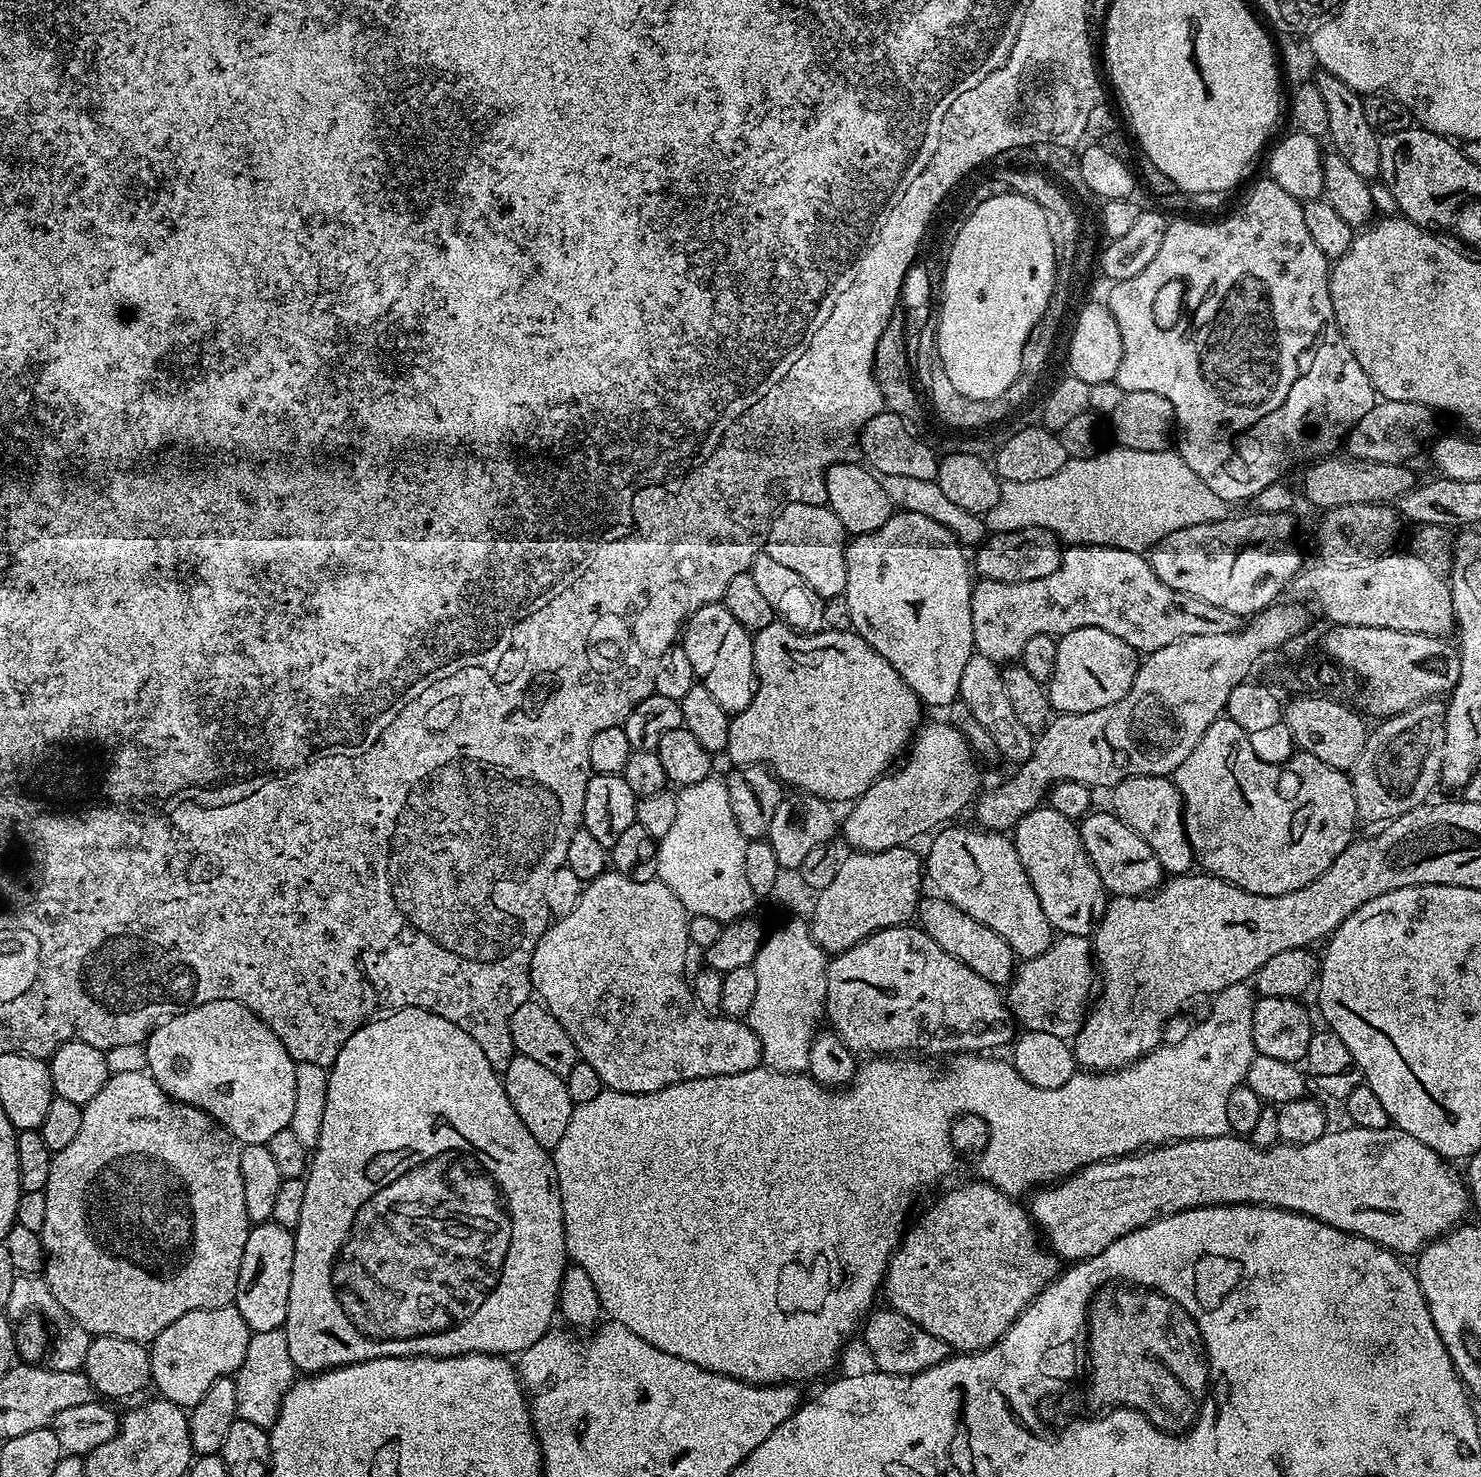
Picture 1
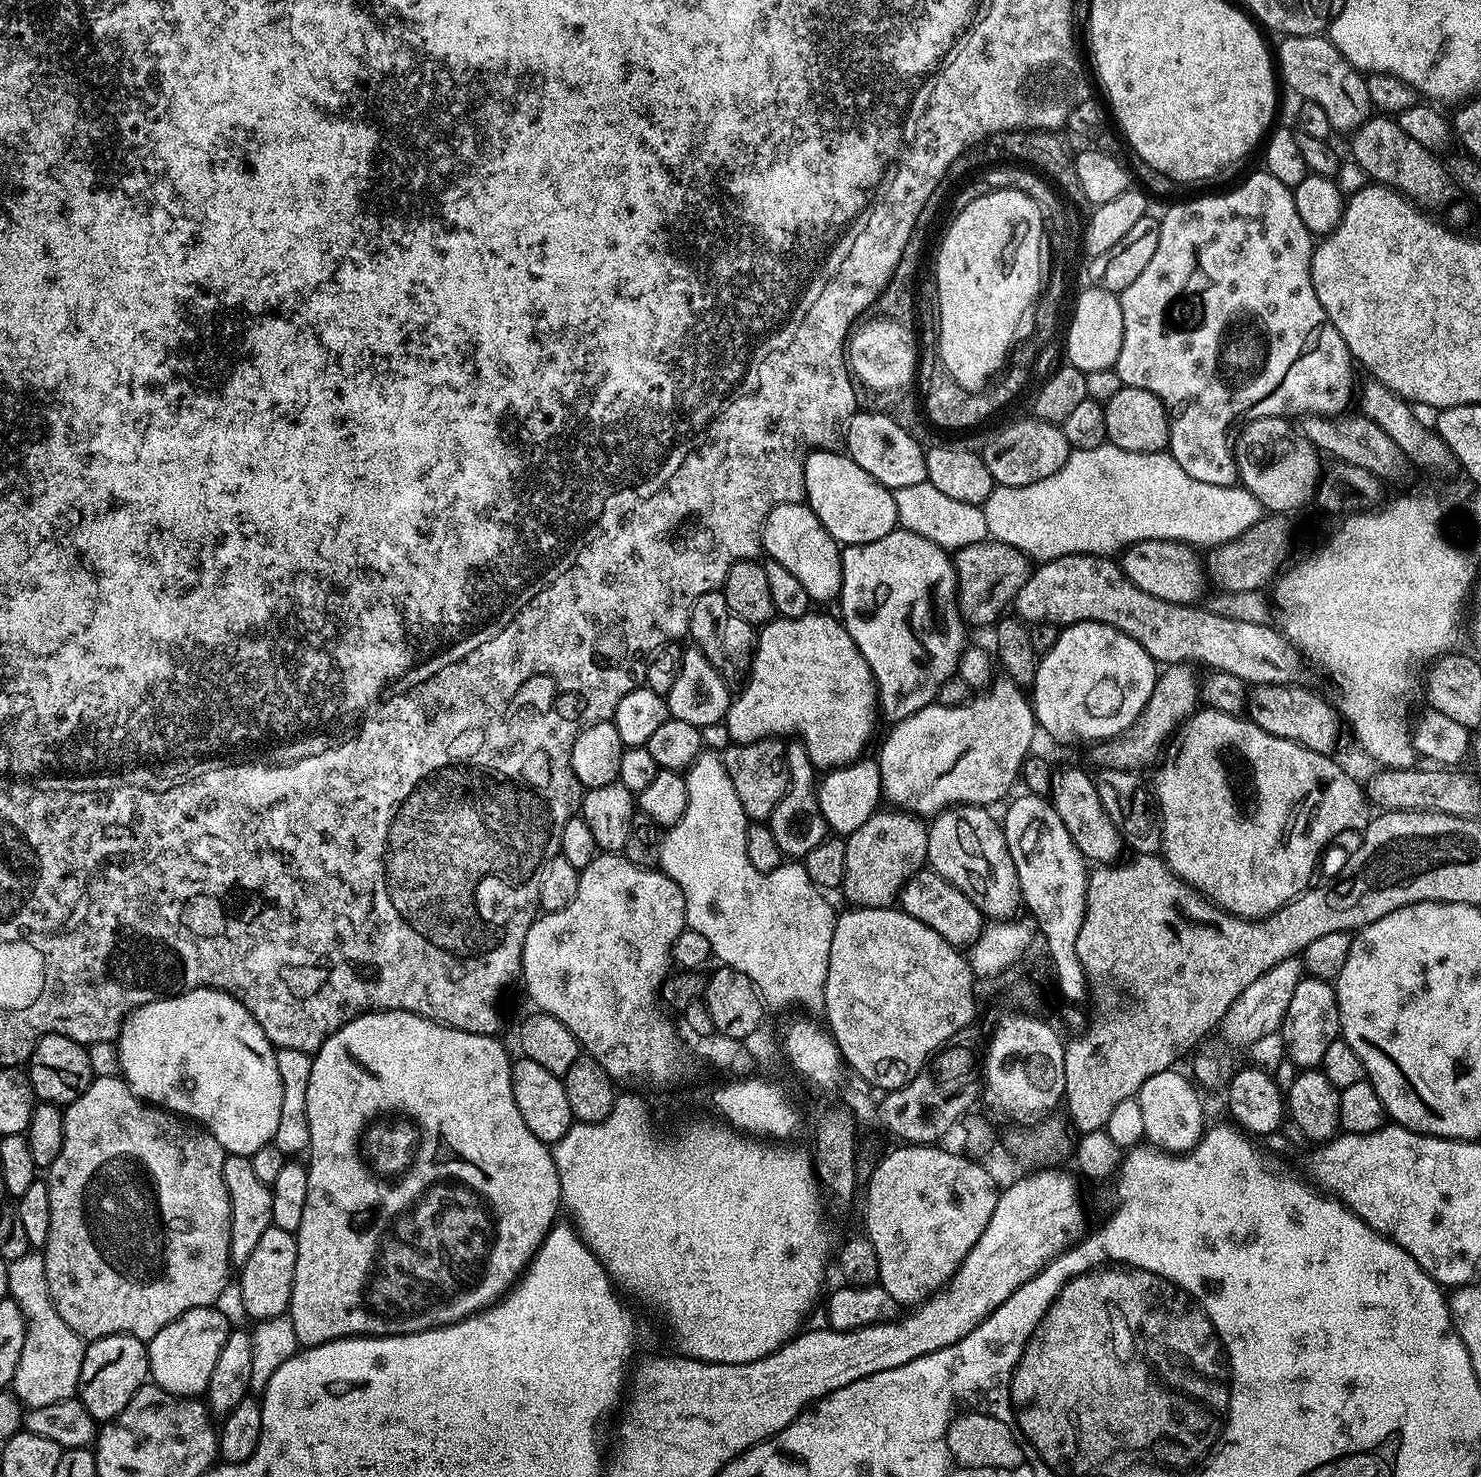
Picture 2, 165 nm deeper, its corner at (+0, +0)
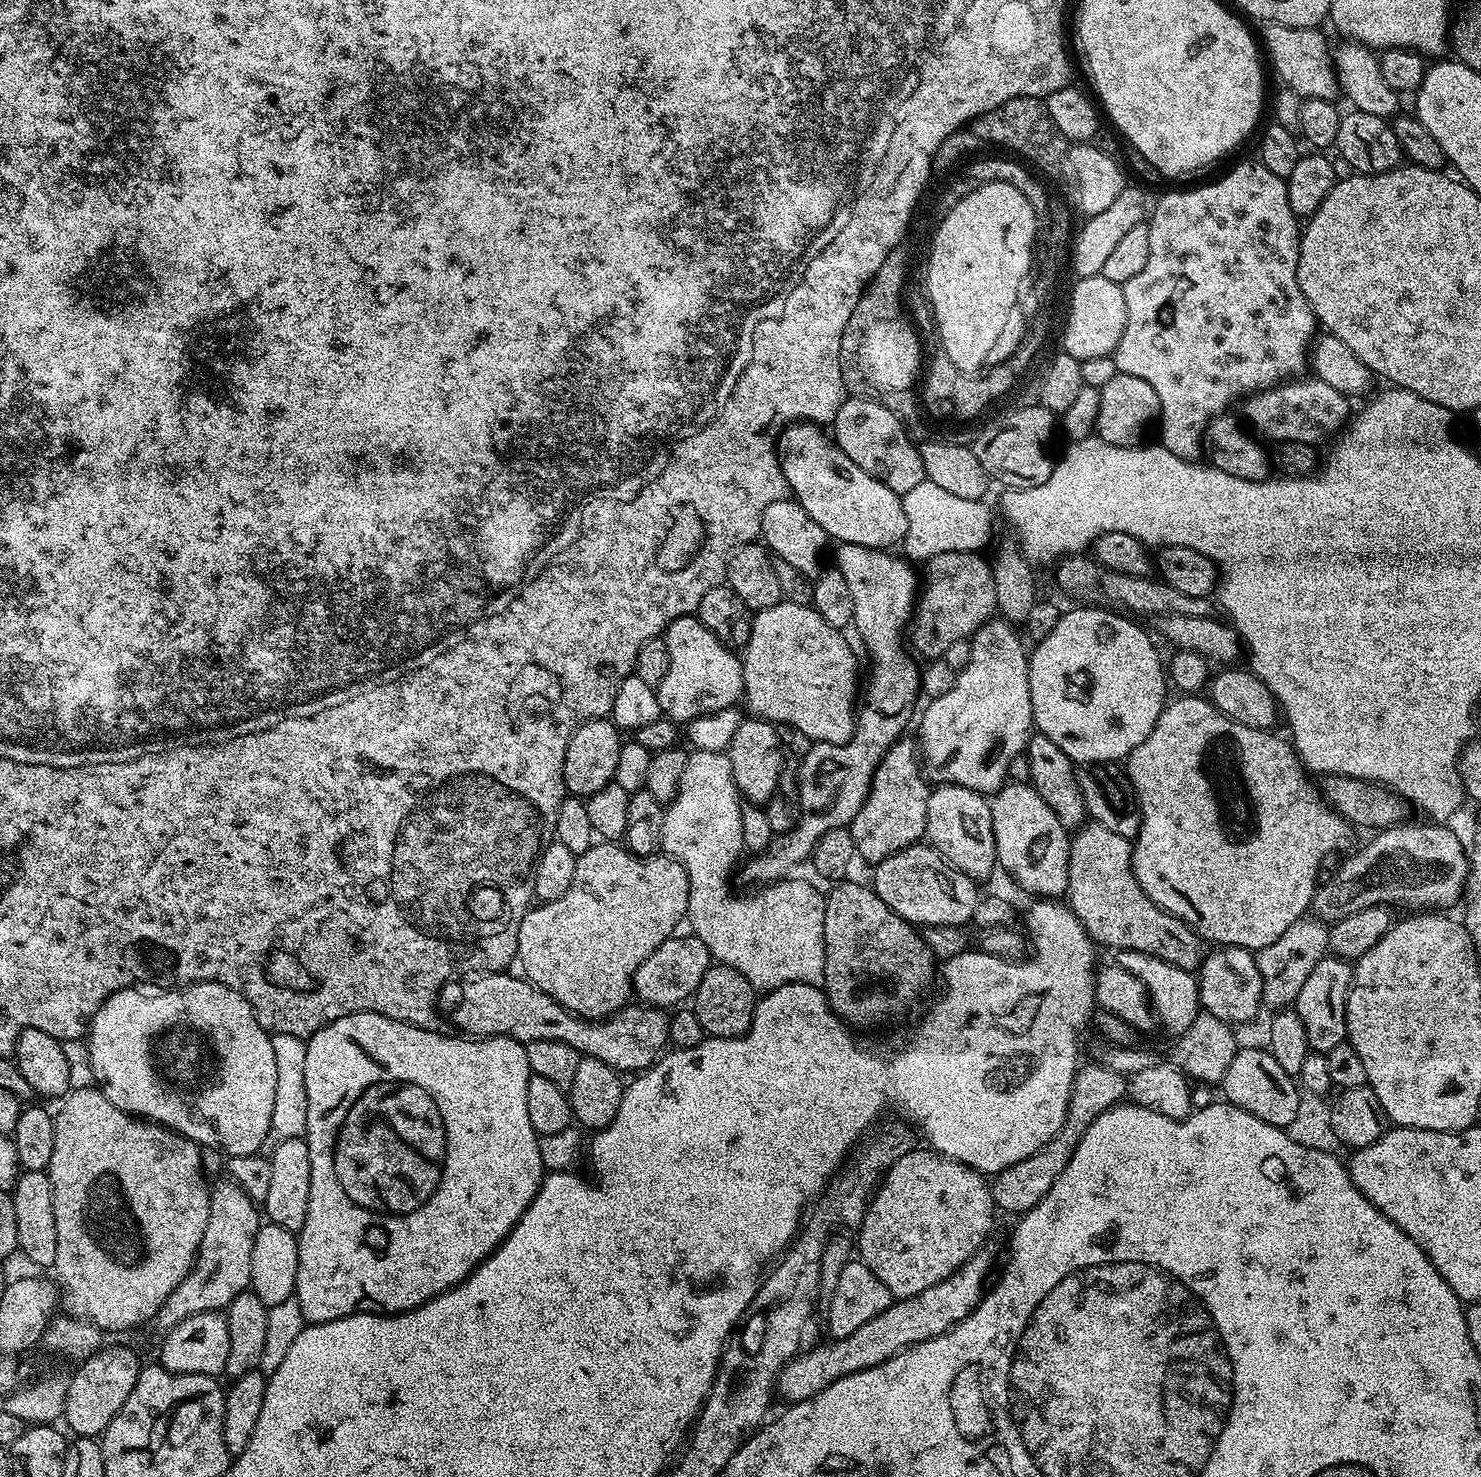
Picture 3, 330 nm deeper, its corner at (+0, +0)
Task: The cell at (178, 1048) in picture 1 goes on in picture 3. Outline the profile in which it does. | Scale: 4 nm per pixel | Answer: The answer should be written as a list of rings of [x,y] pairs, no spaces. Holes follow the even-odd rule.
[[[202,982],[201,984],[189,984],[187,986],[176,986],[171,990],[160,990],[157,996],[147,996],[144,992],[136,992],[135,987],[124,988],[112,996],[107,996],[90,1021],[90,1027],[86,1033],[86,1043],[90,1050],[90,1062],[92,1063],[92,1074],[100,1091],[118,1106],[118,1110],[128,1112],[131,1116],[151,1120],[164,1125],[185,1136],[188,1140],[208,1148],[221,1148],[228,1158],[234,1156],[254,1156],[265,1147],[270,1130],[270,1114],[274,1110],[274,1089],[278,1083],[278,1069],[274,1063],[274,1046],[272,1036],[264,1031],[264,1027],[258,1022],[256,1012],[238,994],[238,990],[230,990],[230,986],[222,986],[218,982]]]

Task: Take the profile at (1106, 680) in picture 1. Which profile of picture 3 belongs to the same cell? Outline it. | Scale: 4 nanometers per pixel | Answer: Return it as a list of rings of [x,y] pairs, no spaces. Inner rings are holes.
[[[1076,606],[1073,612],[1065,611],[1060,617],[1058,626],[1050,630],[1048,637],[1031,649],[1028,657],[1028,681],[1030,682],[1030,702],[1032,703],[1032,723],[1038,729],[1039,735],[1048,736],[1050,742],[1058,746],[1073,762],[1080,760],[1116,760],[1122,754],[1134,751],[1137,744],[1144,741],[1144,737],[1150,734],[1152,725],[1158,718],[1162,707],[1160,695],[1169,691],[1170,684],[1162,671],[1162,660],[1160,664],[1160,652],[1152,648],[1152,640],[1139,628],[1135,619],[1121,614],[1116,610],[1109,610],[1104,606]]]

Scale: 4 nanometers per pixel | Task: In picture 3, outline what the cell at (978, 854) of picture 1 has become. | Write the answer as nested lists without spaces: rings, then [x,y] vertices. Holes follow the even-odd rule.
[[[941,784],[933,787],[929,791],[928,801],[926,802],[926,840],[937,852],[942,854],[942,858],[947,864],[954,866],[959,872],[966,874],[974,881],[983,882],[992,871],[997,871],[998,861],[996,859],[996,843],[994,842],[994,826],[992,825],[992,805],[981,793],[970,790],[969,788],[963,788],[957,784]]]

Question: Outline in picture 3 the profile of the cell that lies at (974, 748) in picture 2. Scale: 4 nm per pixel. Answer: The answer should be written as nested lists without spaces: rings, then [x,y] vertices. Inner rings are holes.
[[[1003,618],[988,620],[971,637],[970,662],[959,669],[954,690],[937,700],[927,701],[928,709],[920,720],[918,755],[925,777],[933,785],[957,784],[981,794],[995,794],[1009,779],[1011,760],[1027,749],[1028,738],[1034,728],[1028,681],[1029,653],[1026,648],[1024,652],[1025,641],[1022,636],[1020,641],[1019,635],[1021,633]]]

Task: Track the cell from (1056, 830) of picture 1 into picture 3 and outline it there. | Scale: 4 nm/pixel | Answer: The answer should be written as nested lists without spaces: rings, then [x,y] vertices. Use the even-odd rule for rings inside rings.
[[[1005,783],[991,797],[992,825],[996,843],[996,859],[1022,887],[1036,898],[1060,898],[1068,890],[1070,832],[1054,818],[1050,806],[1042,802],[1031,783]]]

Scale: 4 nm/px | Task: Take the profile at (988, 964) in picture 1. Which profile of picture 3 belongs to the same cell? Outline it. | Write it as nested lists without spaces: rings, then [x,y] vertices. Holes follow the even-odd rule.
[[[921,842],[911,844],[875,865],[876,872],[870,879],[870,887],[908,924],[921,929],[937,928],[938,926],[954,926],[959,928],[967,925],[975,917],[976,903],[982,899],[976,893],[977,881],[962,874],[954,866],[950,866],[931,844]]]

